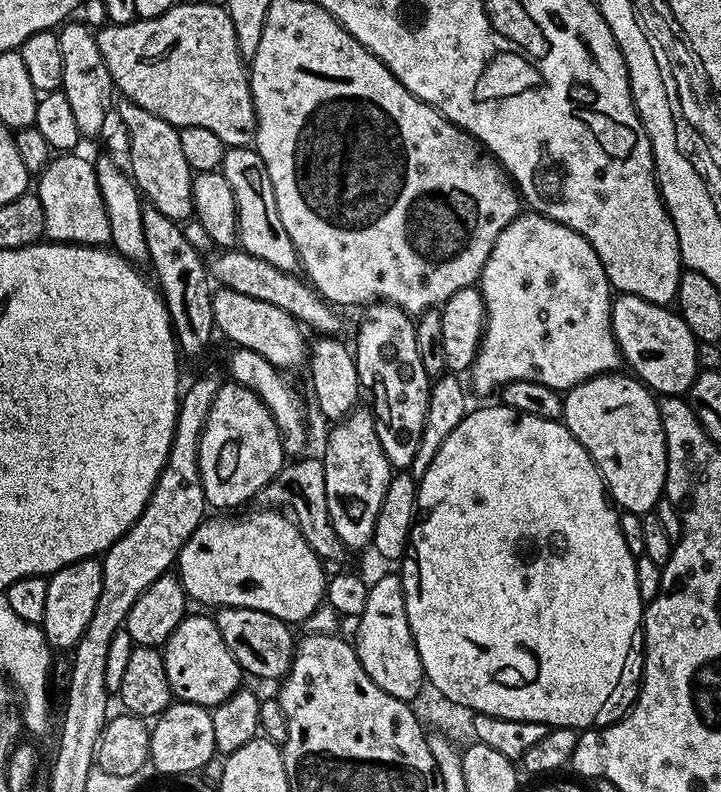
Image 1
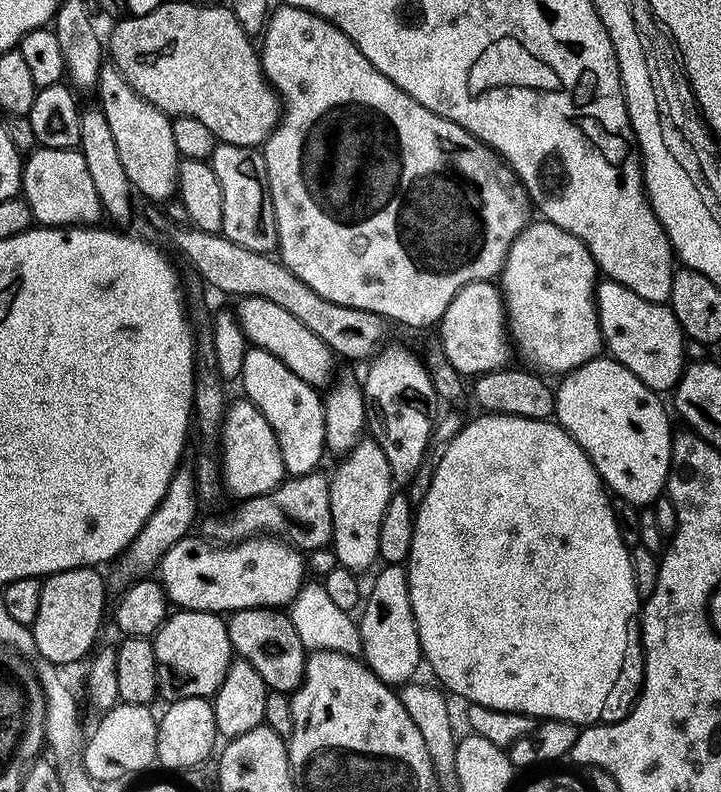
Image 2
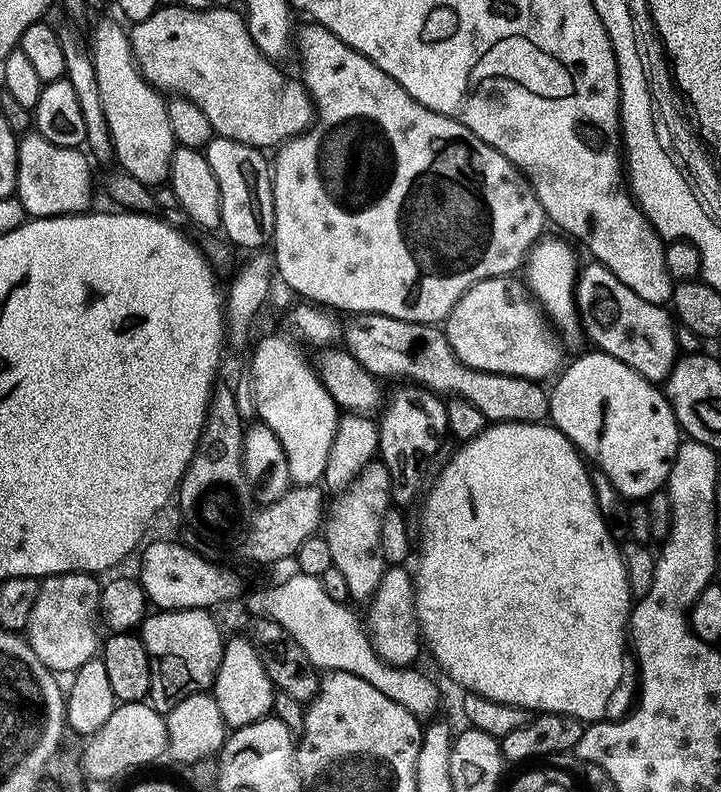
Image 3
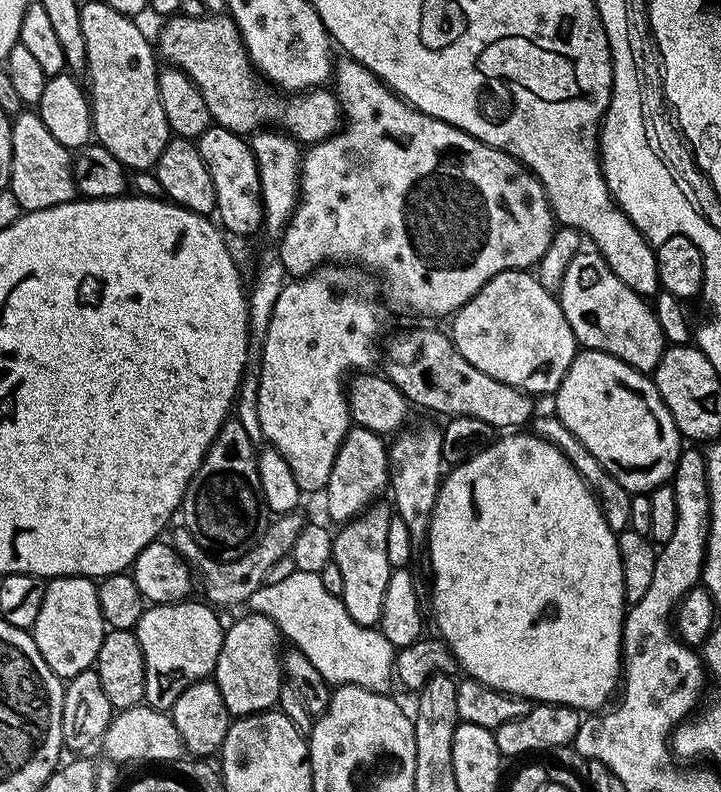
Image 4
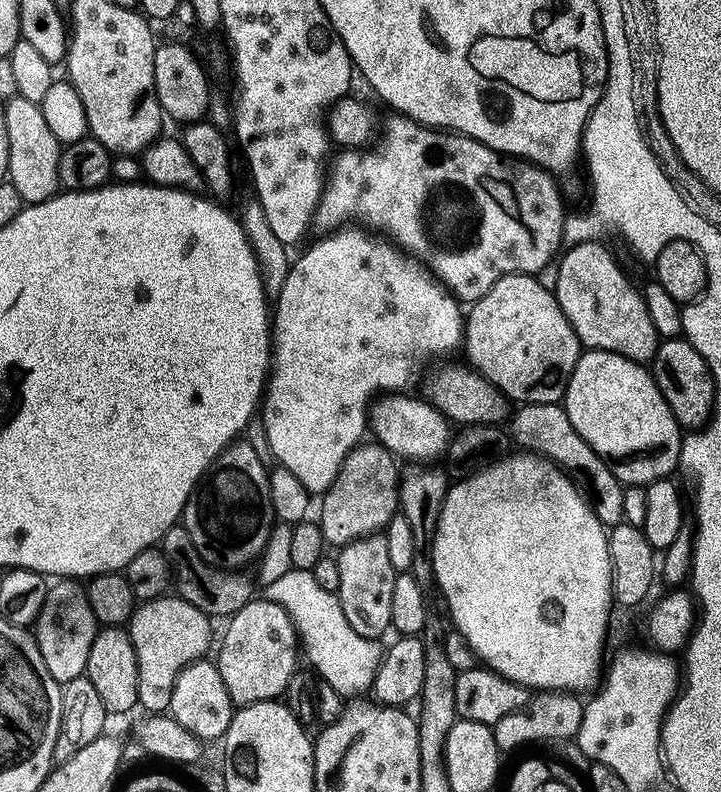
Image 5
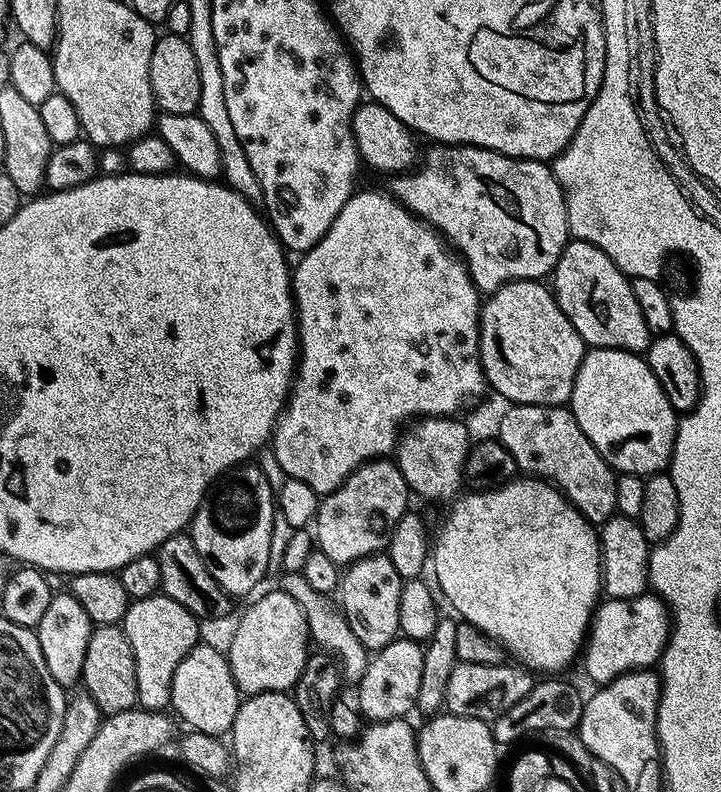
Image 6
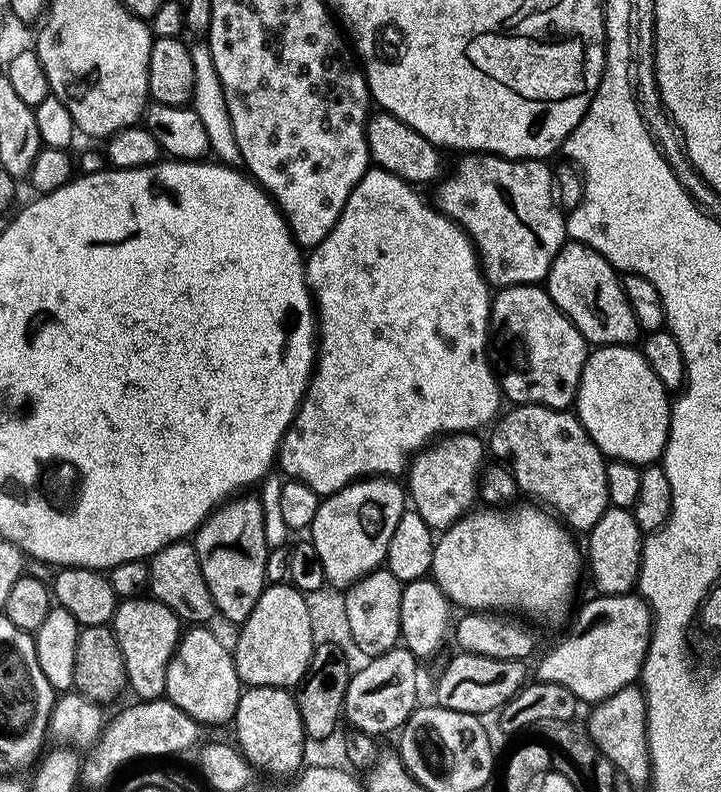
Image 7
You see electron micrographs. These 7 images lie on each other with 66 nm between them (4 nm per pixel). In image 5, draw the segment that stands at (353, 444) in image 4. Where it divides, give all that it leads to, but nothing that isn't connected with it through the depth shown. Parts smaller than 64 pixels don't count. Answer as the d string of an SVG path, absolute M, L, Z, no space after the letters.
M361 442L354 451L346 458L338 470L338 478L328 487L328 491L323 493L320 504L320 518L318 525L321 534L324 536L325 545L343 546L354 542L358 538L366 538L383 533L388 527L392 517L397 515L400 507L400 479L401 469L396 469L398 465L397 457L393 456L383 444L379 442Z

